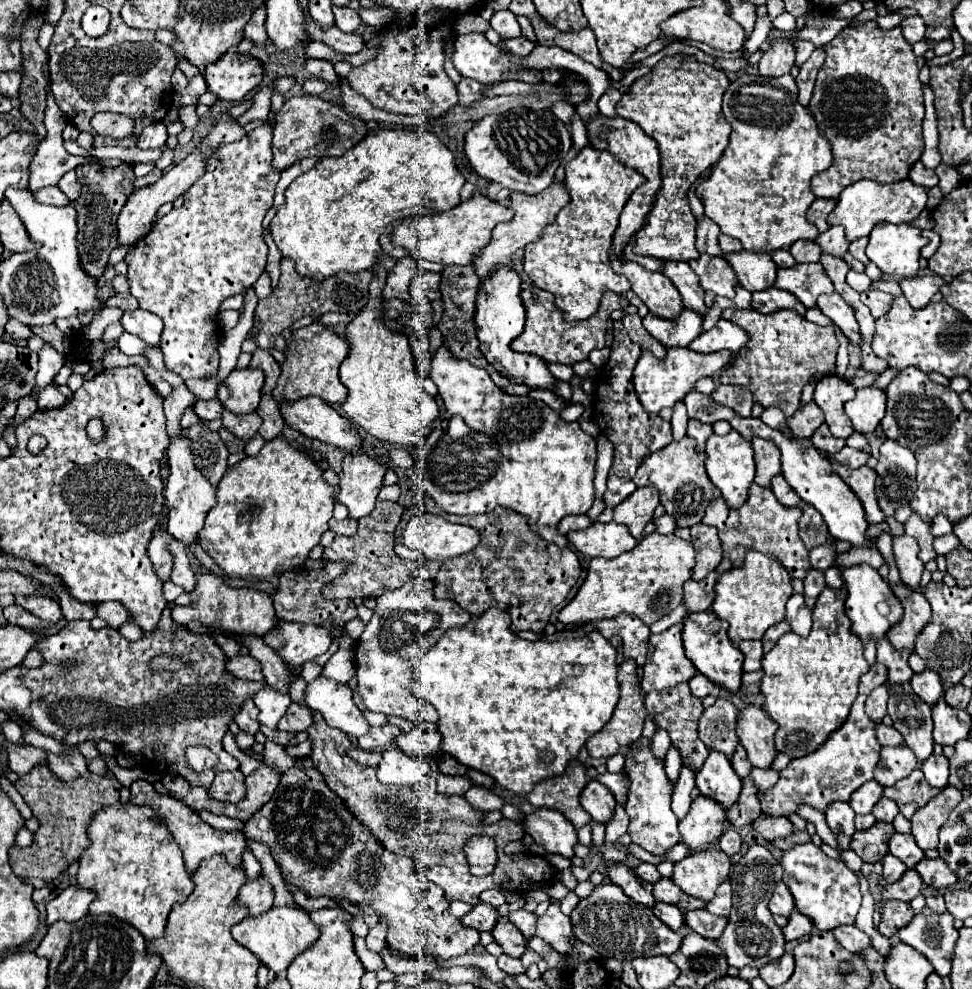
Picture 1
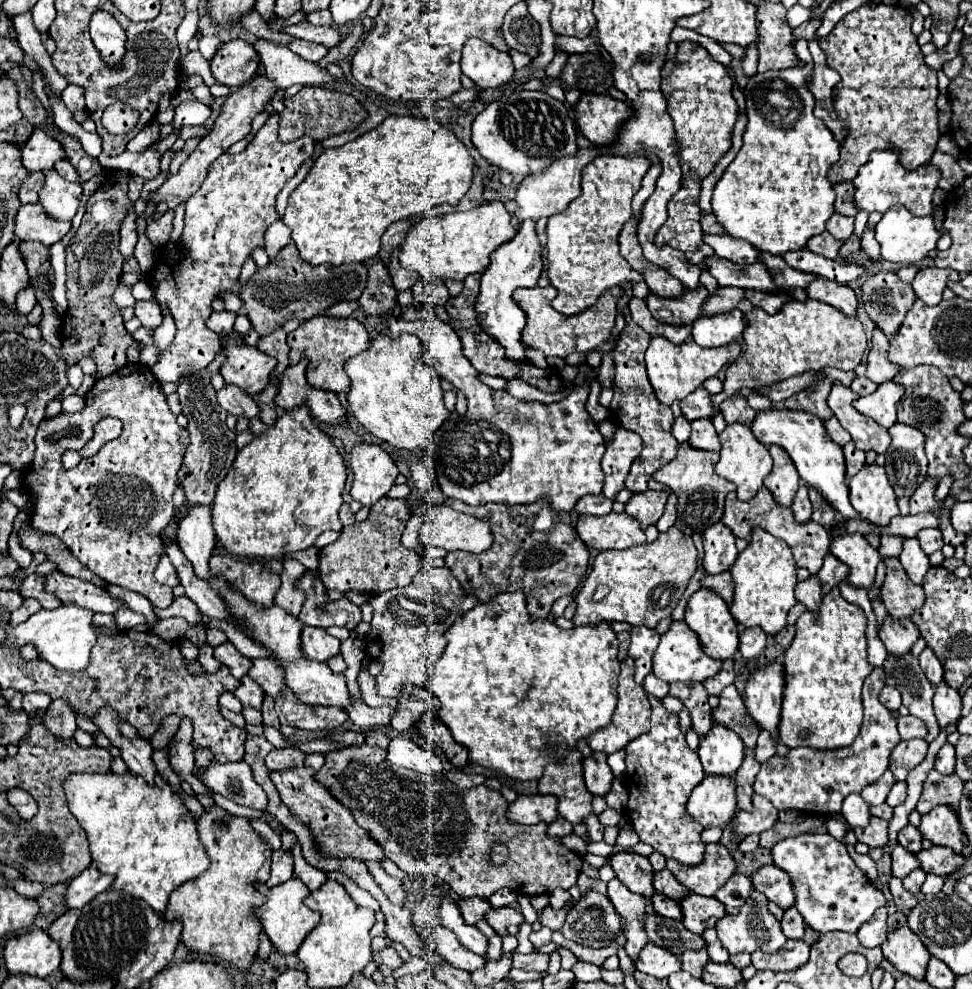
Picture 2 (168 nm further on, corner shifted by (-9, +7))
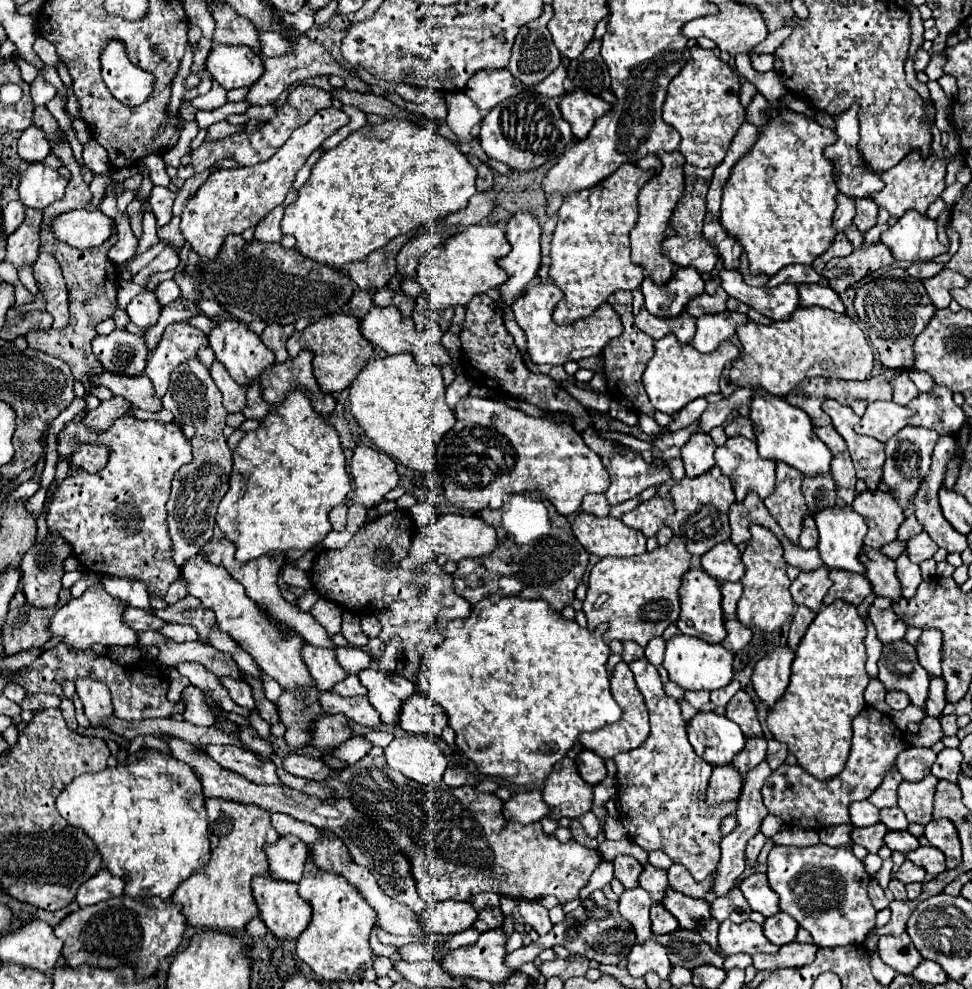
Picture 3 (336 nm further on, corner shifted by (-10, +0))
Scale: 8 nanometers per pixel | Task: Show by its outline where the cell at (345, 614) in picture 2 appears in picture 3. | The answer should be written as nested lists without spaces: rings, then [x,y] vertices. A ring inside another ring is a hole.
[[[343,612],[343,624],[341,624],[341,634],[349,642],[349,646],[365,646],[369,638],[361,630],[361,618],[353,612]]]

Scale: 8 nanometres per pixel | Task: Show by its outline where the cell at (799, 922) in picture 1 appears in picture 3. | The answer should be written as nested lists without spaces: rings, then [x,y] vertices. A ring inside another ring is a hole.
[[[777,912],[775,916],[767,918],[765,924],[763,924],[763,934],[777,946],[783,946],[783,944],[789,944],[795,940],[795,934],[797,934],[797,924],[795,920],[791,920],[791,916],[783,914],[783,912]]]

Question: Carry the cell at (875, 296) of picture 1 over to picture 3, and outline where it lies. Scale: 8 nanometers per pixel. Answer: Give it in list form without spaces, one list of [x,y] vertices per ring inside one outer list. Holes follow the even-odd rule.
[[[891,268],[881,278],[863,284],[855,294],[853,306],[861,326],[867,330],[869,340],[881,356],[883,368],[911,370],[915,362],[915,336],[927,328],[927,320],[931,320],[937,312],[927,296],[927,290],[923,288],[923,282],[909,276],[905,268]]]

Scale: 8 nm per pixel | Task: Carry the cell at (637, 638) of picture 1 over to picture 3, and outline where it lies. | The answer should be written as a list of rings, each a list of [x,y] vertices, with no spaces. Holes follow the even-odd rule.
[[[645,658],[635,660],[629,666],[649,710],[651,734],[639,748],[615,756],[619,784],[617,794],[621,808],[619,820],[625,826],[629,838],[645,852],[661,850],[669,854],[673,862],[687,866],[691,876],[701,882],[713,874],[719,864],[719,842],[723,838],[721,820],[737,810],[737,802],[715,806],[705,802],[711,764],[695,756],[695,750],[687,740],[685,720],[677,700],[665,694],[657,668]]]

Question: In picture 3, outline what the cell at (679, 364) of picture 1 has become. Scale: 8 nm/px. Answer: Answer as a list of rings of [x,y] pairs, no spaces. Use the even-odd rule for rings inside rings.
[[[673,334],[655,342],[655,356],[647,364],[643,384],[655,410],[673,416],[695,398],[703,398],[711,392],[719,392],[719,378],[727,364],[739,358],[739,350],[731,342],[723,342],[715,352],[701,354],[691,344],[679,344]]]

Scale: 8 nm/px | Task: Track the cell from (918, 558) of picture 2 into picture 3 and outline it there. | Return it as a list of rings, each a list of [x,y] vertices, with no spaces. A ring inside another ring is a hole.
[[[905,552],[895,560],[895,564],[897,564],[897,578],[901,582],[901,594],[903,594],[903,598],[915,596],[915,590],[921,584],[921,570],[919,570],[919,566],[913,564],[905,556]]]

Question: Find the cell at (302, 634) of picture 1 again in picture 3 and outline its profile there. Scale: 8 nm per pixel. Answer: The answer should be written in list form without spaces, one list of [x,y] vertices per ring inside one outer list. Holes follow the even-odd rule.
[[[305,644],[303,648],[303,662],[309,668],[311,678],[315,680],[317,690],[327,692],[335,684],[347,678],[347,672],[337,664],[335,652],[329,648],[315,648],[311,644]]]

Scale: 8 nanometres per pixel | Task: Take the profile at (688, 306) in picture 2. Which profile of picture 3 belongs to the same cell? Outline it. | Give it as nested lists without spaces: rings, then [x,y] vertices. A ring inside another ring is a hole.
[[[677,268],[671,280],[663,286],[657,286],[649,276],[641,284],[647,310],[657,314],[659,308],[665,308],[669,316],[677,316],[685,310],[687,302],[703,292],[703,278],[695,268]]]

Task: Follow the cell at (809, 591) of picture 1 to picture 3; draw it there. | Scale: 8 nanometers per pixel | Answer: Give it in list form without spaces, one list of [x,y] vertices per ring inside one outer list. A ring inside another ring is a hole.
[[[831,570],[831,596],[833,600],[843,600],[847,604],[859,606],[869,594],[871,594],[871,584],[863,574],[847,572],[847,570]]]

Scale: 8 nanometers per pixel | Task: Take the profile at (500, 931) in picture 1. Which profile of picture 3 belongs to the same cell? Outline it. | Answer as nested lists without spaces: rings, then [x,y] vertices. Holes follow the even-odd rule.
[[[483,908],[479,910],[479,916],[473,924],[473,928],[477,928],[479,932],[487,932],[493,928],[501,928],[503,926],[503,912],[499,908]]]

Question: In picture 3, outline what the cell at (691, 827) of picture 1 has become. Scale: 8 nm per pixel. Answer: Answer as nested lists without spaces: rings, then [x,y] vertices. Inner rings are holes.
[[[727,764],[727,768],[713,768],[709,788],[707,788],[707,802],[721,804],[729,800],[737,800],[741,794],[741,776],[735,772],[735,766]]]

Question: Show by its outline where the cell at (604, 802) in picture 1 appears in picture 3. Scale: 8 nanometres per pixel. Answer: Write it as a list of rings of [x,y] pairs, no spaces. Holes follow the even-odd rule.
[[[581,750],[579,756],[575,758],[575,764],[579,768],[579,774],[583,780],[587,780],[589,784],[599,784],[605,776],[607,776],[607,768],[601,756],[595,756],[595,752],[589,750]]]

